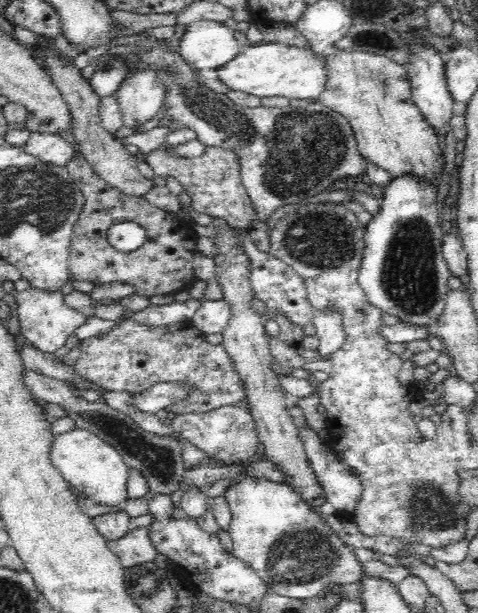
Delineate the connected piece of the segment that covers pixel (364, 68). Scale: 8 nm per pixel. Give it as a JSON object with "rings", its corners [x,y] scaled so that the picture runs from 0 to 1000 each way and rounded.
{"rings":[[[690,77],[682,88],[688,129],[665,163],[730,196],[755,254],[780,272],[810,279],[820,292],[862,289],[879,299],[923,305],[935,285],[923,238],[927,222],[893,199],[862,163],[849,106],[762,83],[726,86]]]}

